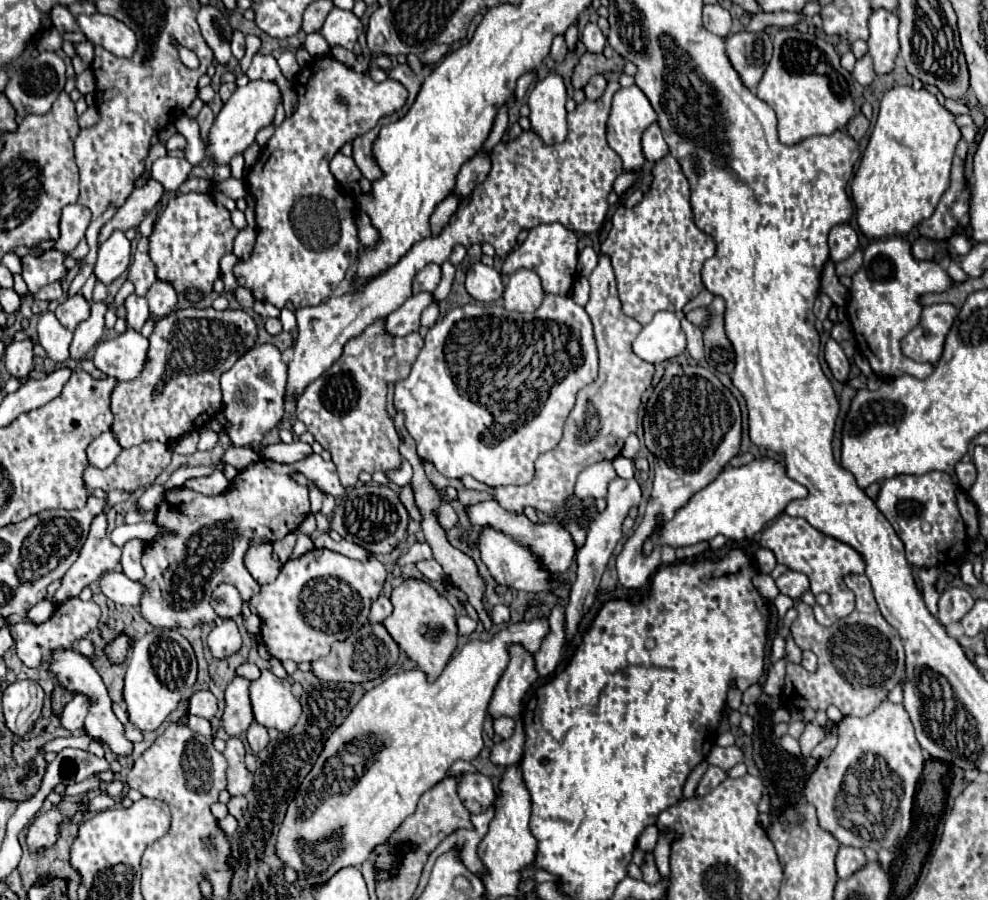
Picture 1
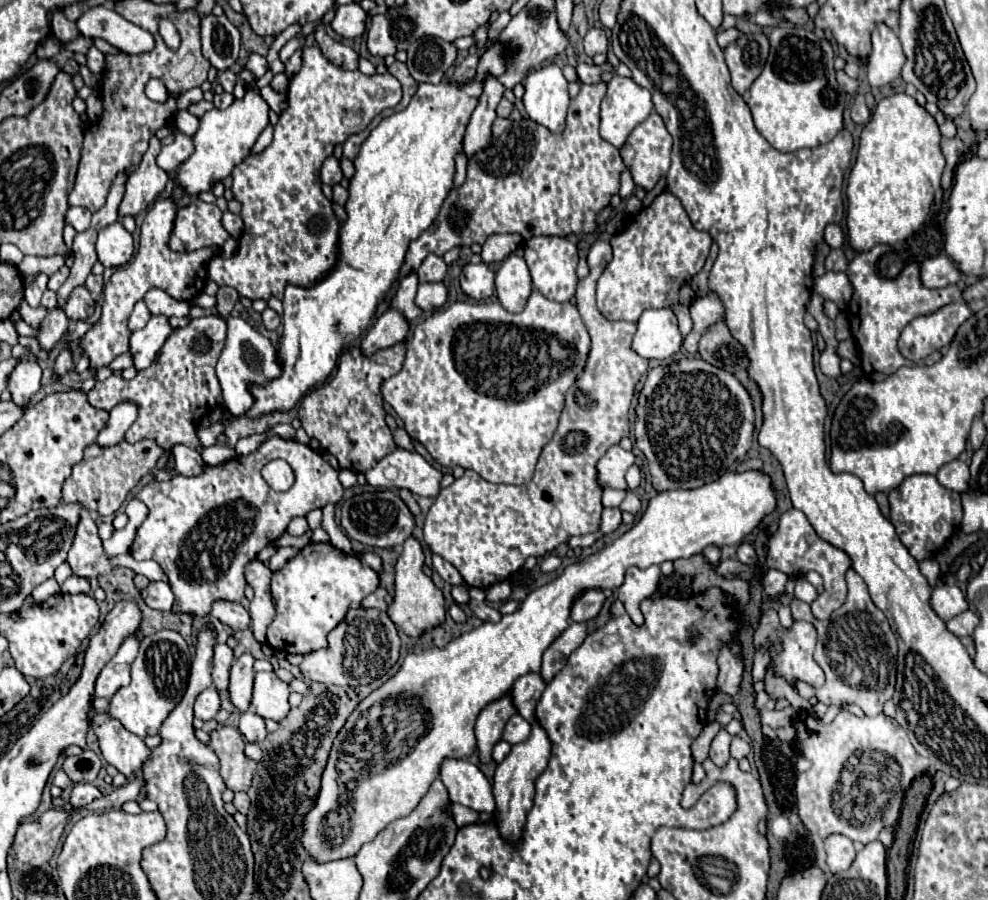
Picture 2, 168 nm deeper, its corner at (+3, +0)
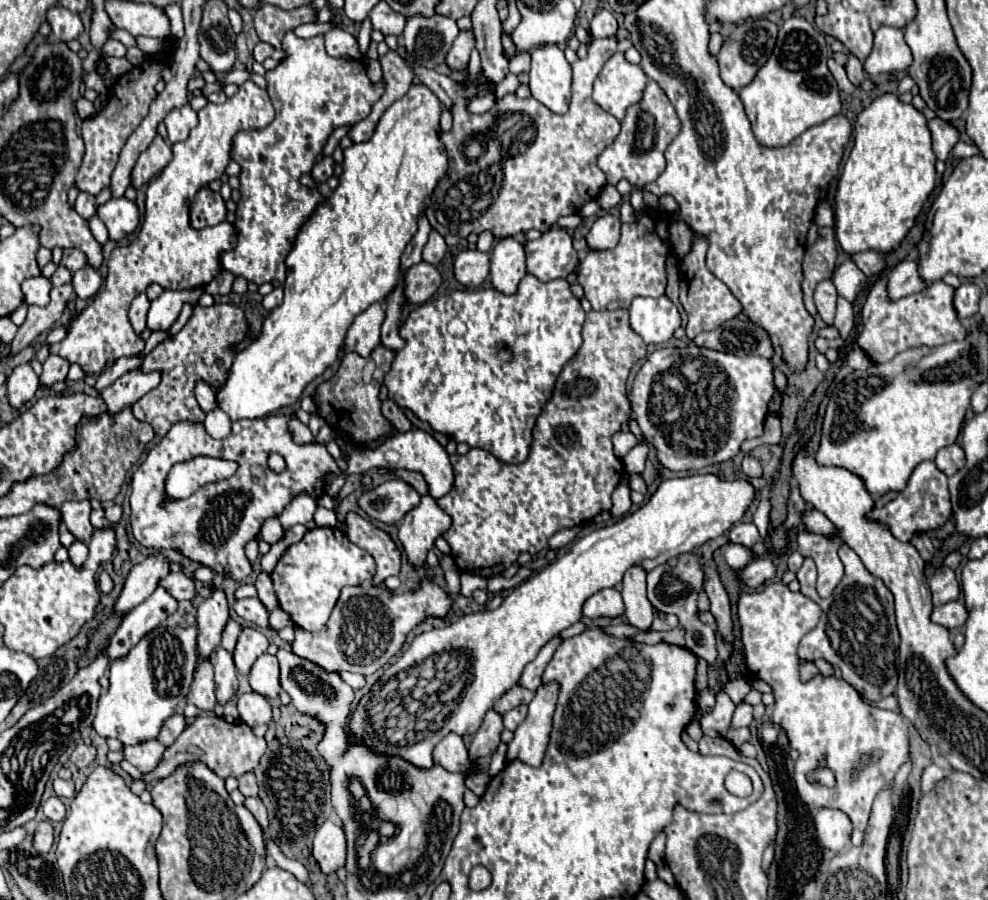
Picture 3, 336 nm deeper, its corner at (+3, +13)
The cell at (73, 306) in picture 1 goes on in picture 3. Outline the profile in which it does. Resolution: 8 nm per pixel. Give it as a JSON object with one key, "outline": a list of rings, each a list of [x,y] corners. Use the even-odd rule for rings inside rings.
{"outline":[[[84,266],[78,272],[74,272],[72,286],[74,286],[74,292],[80,300],[88,300],[100,290],[102,278],[100,278],[98,270],[94,270],[92,266]]]}

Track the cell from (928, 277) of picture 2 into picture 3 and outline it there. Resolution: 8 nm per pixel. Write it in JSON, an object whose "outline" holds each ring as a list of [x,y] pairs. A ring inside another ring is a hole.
{"outline":[[[916,258],[902,260],[888,276],[888,296],[890,300],[898,300],[908,294],[922,292],[928,286],[924,278],[920,278],[920,272],[916,270]]]}

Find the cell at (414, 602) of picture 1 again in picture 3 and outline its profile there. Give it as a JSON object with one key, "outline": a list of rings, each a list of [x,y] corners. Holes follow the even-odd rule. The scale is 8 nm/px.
{"outline":[[[430,494],[422,496],[420,504],[402,518],[398,528],[398,538],[410,566],[424,566],[426,552],[434,546],[434,540],[450,528],[450,522],[450,516],[438,508]]]}

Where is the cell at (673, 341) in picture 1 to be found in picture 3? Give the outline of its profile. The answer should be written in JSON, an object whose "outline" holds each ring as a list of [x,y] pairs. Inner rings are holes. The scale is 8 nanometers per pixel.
{"outline":[[[666,296],[636,298],[630,306],[630,326],[646,344],[662,344],[680,326],[680,314]]]}

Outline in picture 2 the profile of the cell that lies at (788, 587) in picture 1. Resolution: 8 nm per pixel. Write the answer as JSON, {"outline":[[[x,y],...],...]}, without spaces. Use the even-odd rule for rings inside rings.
{"outline":[[[768,569],[766,575],[764,575],[764,593],[774,597],[774,595],[780,595],[784,593],[784,585],[786,585],[786,575],[782,571],[776,571],[776,569]]]}

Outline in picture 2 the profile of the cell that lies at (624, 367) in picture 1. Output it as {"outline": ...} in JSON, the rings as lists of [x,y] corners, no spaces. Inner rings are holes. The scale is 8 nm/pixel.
{"outline":[[[602,239],[592,243],[588,251],[590,275],[578,281],[575,293],[578,299],[578,311],[590,333],[592,345],[588,351],[584,371],[578,375],[576,383],[566,391],[566,401],[564,401],[562,417],[558,421],[558,429],[540,453],[534,479],[530,479],[530,483],[520,487],[496,485],[484,481],[476,471],[466,469],[460,479],[456,479],[450,487],[442,489],[442,493],[436,497],[436,501],[432,503],[426,515],[426,525],[424,525],[426,545],[432,549],[432,553],[448,559],[460,571],[462,579],[470,587],[488,589],[494,583],[506,581],[506,577],[522,569],[528,557],[544,557],[552,553],[558,545],[566,543],[572,535],[594,533],[600,527],[602,487],[598,485],[596,479],[598,473],[596,463],[612,445],[616,445],[622,437],[628,437],[628,409],[634,395],[634,387],[648,369],[648,361],[632,349],[632,335],[636,333],[636,323],[608,321],[600,315],[596,307],[596,279],[600,277],[600,273],[610,261],[612,261],[610,243]]]}

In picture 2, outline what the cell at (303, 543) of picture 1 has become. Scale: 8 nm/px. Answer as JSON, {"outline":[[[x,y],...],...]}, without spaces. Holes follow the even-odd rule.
{"outline":[[[294,517],[294,519],[290,521],[290,525],[288,525],[286,531],[288,531],[290,535],[294,535],[294,537],[300,537],[300,535],[304,535],[304,533],[308,531],[308,523],[306,523],[304,517]]]}

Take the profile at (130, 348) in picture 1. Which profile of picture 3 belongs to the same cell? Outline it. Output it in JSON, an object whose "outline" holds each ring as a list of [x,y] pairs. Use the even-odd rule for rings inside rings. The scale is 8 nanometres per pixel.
{"outline":[[[196,288],[196,290],[164,290],[156,300],[152,300],[152,306],[148,310],[148,330],[158,332],[158,330],[168,330],[174,320],[178,318],[182,304],[184,302],[192,302],[196,304],[196,300],[200,298],[204,290]]]}

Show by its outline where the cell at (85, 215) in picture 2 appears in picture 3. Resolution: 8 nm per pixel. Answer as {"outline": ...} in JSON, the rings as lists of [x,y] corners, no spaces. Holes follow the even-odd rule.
{"outline":[[[80,192],[78,198],[76,198],[76,204],[74,204],[76,212],[82,216],[82,218],[90,218],[94,212],[96,212],[96,204],[94,204],[94,196],[88,194],[88,192]]]}

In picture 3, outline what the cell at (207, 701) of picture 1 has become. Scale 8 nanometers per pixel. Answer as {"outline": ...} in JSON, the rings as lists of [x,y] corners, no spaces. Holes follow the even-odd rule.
{"outline":[[[198,660],[190,702],[200,710],[214,710],[216,696],[214,696],[214,668],[210,660]]]}

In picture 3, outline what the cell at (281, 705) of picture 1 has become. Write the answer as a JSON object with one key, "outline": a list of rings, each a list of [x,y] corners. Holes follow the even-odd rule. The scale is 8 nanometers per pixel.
{"outline":[[[262,654],[256,660],[256,664],[252,666],[252,672],[250,672],[248,678],[250,678],[252,690],[262,694],[268,700],[276,698],[282,692],[280,690],[280,670],[278,670],[276,656]]]}

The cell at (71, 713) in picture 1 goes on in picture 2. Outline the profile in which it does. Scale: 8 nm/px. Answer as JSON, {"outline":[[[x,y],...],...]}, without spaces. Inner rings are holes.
{"outline":[[[132,633],[128,635],[118,653],[110,659],[110,663],[102,669],[102,673],[96,679],[96,697],[112,697],[120,687],[130,683],[130,665],[136,659],[140,647],[140,639]]]}

